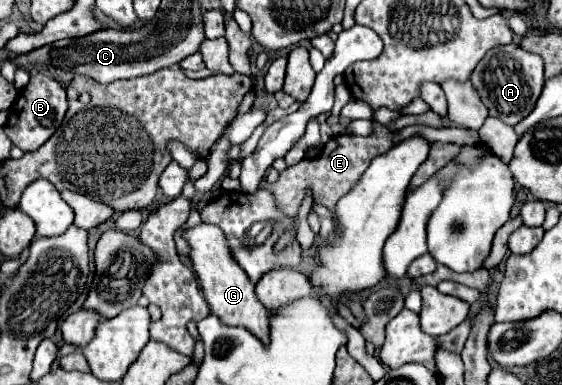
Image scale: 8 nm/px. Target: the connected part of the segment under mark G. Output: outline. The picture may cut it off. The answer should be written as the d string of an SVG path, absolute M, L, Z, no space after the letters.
M201 222L199 226L187 228L183 232L183 238L187 240L191 252L189 258L193 262L193 270L199 278L201 290L205 294L205 300L209 302L209 308L215 316L219 316L225 324L243 324L249 328L249 332L255 332L263 342L269 340L269 312L255 296L255 284L249 280L245 270L235 262L233 252L229 248L229 242L223 234L223 230L215 224Z

